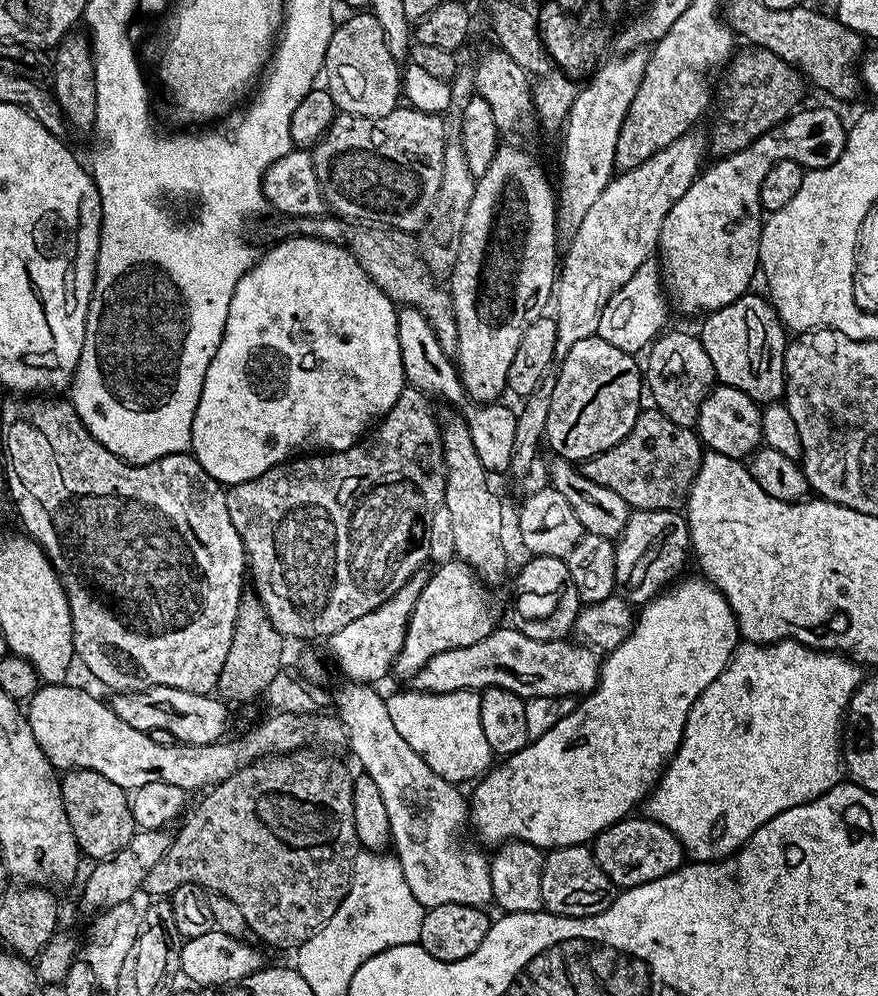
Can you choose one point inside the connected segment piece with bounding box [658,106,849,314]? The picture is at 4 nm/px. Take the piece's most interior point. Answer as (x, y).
(710, 241)

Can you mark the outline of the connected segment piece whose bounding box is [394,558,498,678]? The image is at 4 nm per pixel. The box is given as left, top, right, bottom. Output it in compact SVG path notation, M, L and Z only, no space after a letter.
M459 558L441 563L437 572L425 579L424 586L418 594L418 602L414 602L414 610L410 614L410 622L406 630L406 638L402 642L402 650L396 655L395 675L411 678L434 654L442 654L446 650L474 646L474 642L482 642L498 627L496 621L496 604L490 593L484 589L485 581L473 572L469 564Z

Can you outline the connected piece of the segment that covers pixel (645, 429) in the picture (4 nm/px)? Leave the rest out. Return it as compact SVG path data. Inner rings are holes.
M644 410L622 442L583 461L582 471L586 478L614 490L614 494L622 494L629 509L676 510L688 499L688 491L700 469L701 455L702 441L693 429L670 422L658 411Z

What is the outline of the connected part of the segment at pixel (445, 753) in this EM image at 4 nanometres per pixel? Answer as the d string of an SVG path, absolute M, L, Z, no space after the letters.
M475 691L467 692L396 692L387 697L388 713L406 738L406 746L414 750L446 782L457 786L463 780L475 781L488 771L494 760L494 753L482 734L480 721L480 697Z

